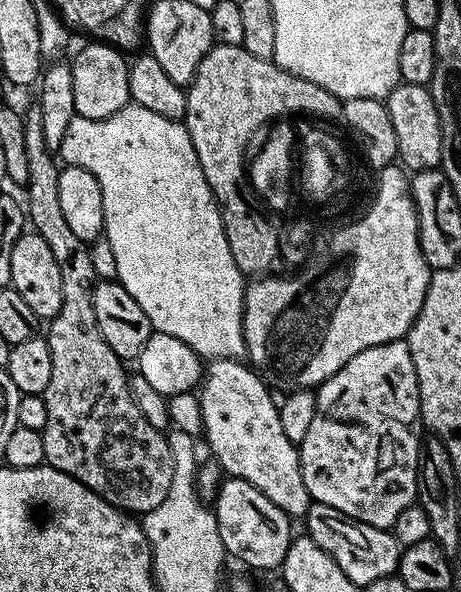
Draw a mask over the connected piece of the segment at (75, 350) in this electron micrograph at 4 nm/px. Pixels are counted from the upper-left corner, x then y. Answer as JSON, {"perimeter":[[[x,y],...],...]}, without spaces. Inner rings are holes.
{"perimeter":[[[37,104],[32,105],[24,117],[24,150],[28,152],[24,209],[33,233],[44,236],[44,241],[56,259],[60,267],[60,288],[64,288],[60,312],[55,318],[49,319],[50,331],[44,334],[52,352],[52,377],[48,380],[48,388],[41,395],[48,408],[48,424],[44,424],[42,429],[45,465],[80,480],[80,484],[96,492],[96,496],[108,500],[108,504],[117,510],[125,510],[131,516],[141,516],[160,505],[164,496],[168,496],[168,488],[172,488],[172,448],[168,448],[166,434],[152,428],[152,424],[144,420],[144,412],[140,412],[136,400],[132,400],[128,370],[122,367],[125,366],[123,359],[118,358],[116,352],[108,348],[108,340],[100,336],[100,328],[96,324],[96,308],[92,308],[96,279],[90,247],[80,240],[80,236],[72,233],[72,228],[64,220],[64,212],[60,208],[60,166],[55,151],[50,150],[45,143],[44,124],[40,120]]]}

